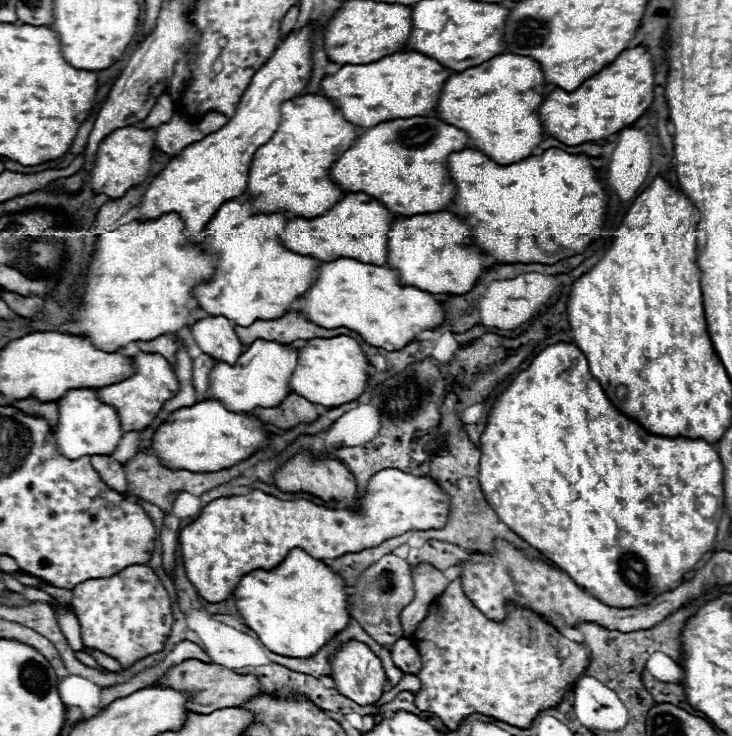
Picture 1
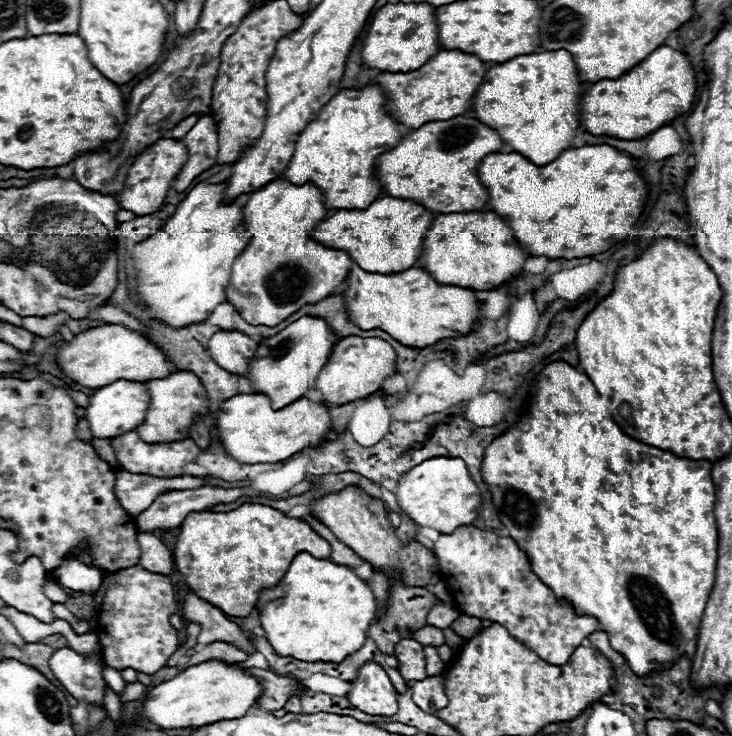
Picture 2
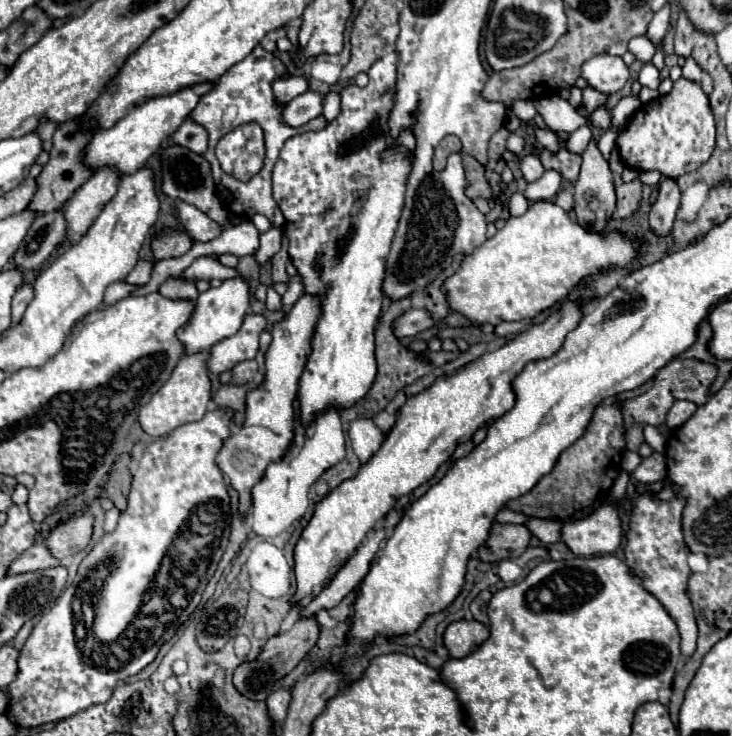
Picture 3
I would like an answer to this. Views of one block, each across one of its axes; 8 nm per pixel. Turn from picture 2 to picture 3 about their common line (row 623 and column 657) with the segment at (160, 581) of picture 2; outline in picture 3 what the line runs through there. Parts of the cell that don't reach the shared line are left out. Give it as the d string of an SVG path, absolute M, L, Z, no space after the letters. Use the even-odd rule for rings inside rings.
M680 78L666 96L642 104L630 118L626 130L616 138L616 146L622 162L634 170L658 170L666 178L678 178L682 174L698 170L714 152L714 114L708 98L698 82Z

